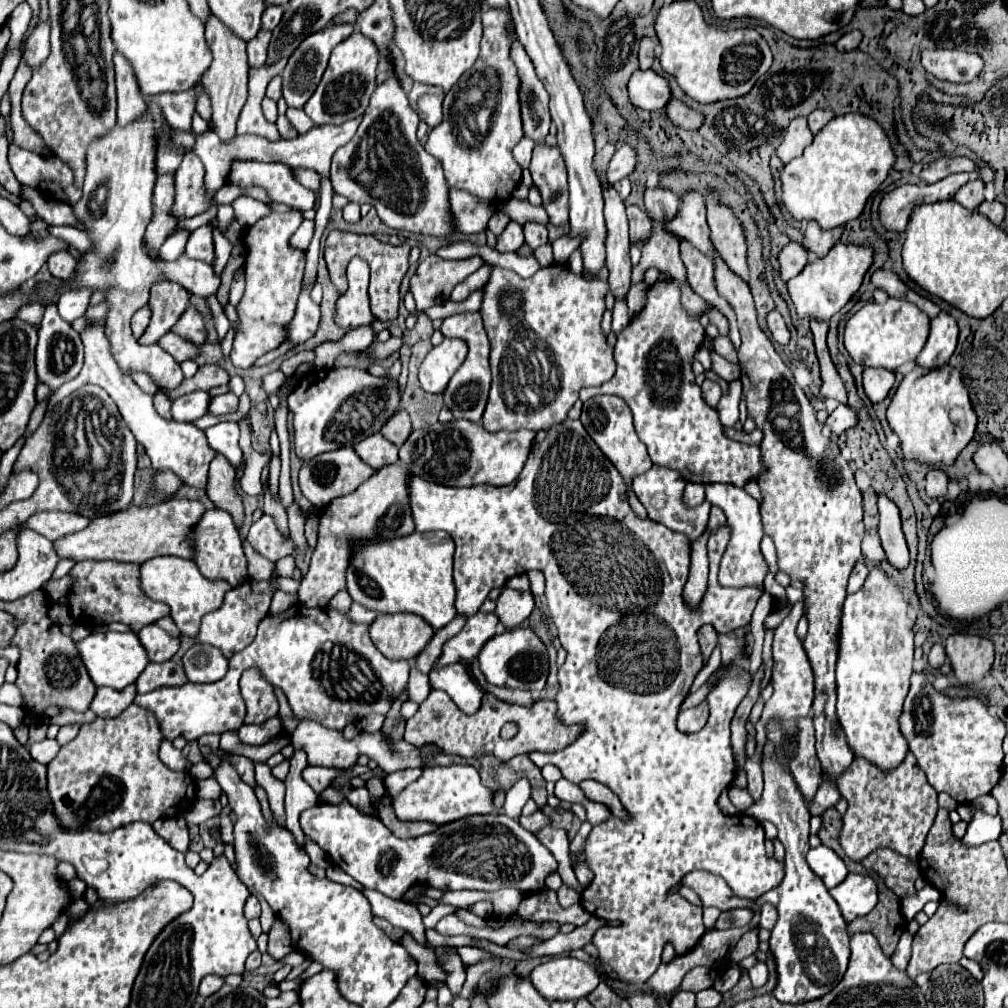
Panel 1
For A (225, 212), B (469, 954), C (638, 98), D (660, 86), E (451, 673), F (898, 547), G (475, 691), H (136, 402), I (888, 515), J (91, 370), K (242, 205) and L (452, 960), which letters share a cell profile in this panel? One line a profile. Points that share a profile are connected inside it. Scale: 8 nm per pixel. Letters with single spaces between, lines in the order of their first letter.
A
B
C D
E G
F I
H J
K
L

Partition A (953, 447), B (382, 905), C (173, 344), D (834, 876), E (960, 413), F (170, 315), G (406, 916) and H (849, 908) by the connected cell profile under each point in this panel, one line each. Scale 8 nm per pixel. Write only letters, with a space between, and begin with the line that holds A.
A E
B G
C
D
F
H

